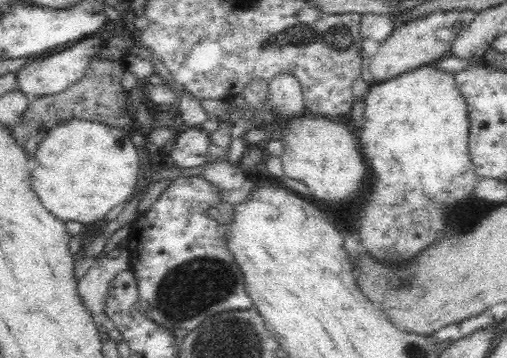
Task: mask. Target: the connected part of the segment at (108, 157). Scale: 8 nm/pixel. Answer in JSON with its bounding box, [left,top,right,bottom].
[31,118,139,226]

